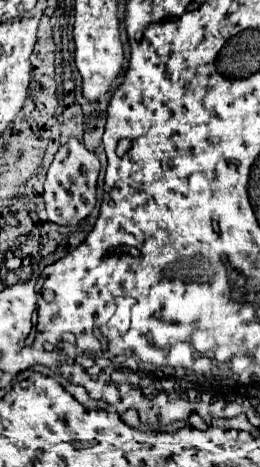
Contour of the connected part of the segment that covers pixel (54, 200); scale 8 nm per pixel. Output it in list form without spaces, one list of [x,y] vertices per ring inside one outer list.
[[[68,140],[54,156],[44,182],[44,202],[48,220],[62,226],[74,226],[84,220],[96,204],[96,178],[100,172],[100,162],[96,154],[88,152],[80,140]]]

